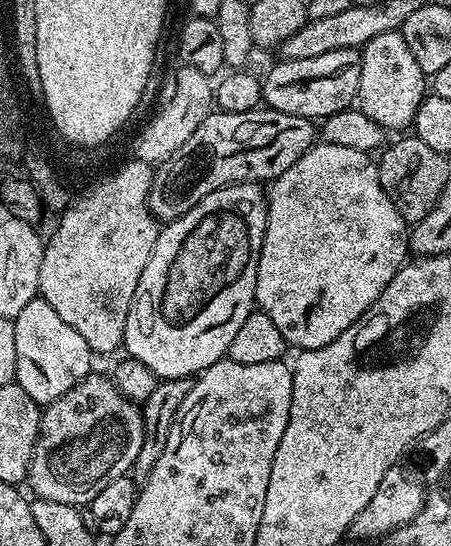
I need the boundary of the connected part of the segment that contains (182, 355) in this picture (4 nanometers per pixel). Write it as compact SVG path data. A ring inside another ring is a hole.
M237 181L233 185L221 187L209 195L205 195L205 199L201 199L201 203L197 203L197 207L185 211L185 215L181 215L176 221L166 222L159 230L159 238L153 247L153 255L149 255L149 263L145 263L145 271L141 271L141 279L137 283L133 303L129 307L122 344L126 356L145 363L145 367L149 367L149 371L153 371L155 378L164 381L181 379L182 377L194 378L196 375L203 373L213 363L224 360L229 351L229 343L233 343L237 331L241 328L241 323L245 323L247 316L256 308L257 263L261 255L261 243L265 239L266 226L267 193L262 184L254 181Z

